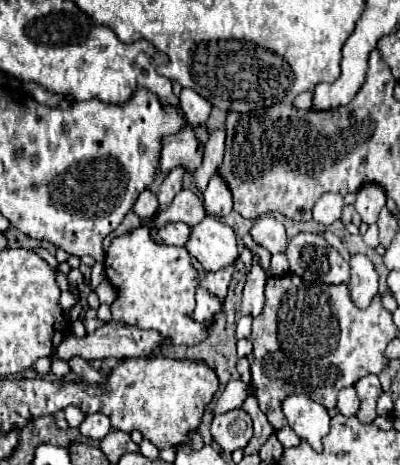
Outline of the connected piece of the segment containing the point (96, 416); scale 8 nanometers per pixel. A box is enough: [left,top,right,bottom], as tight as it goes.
[79,413,111,439]

